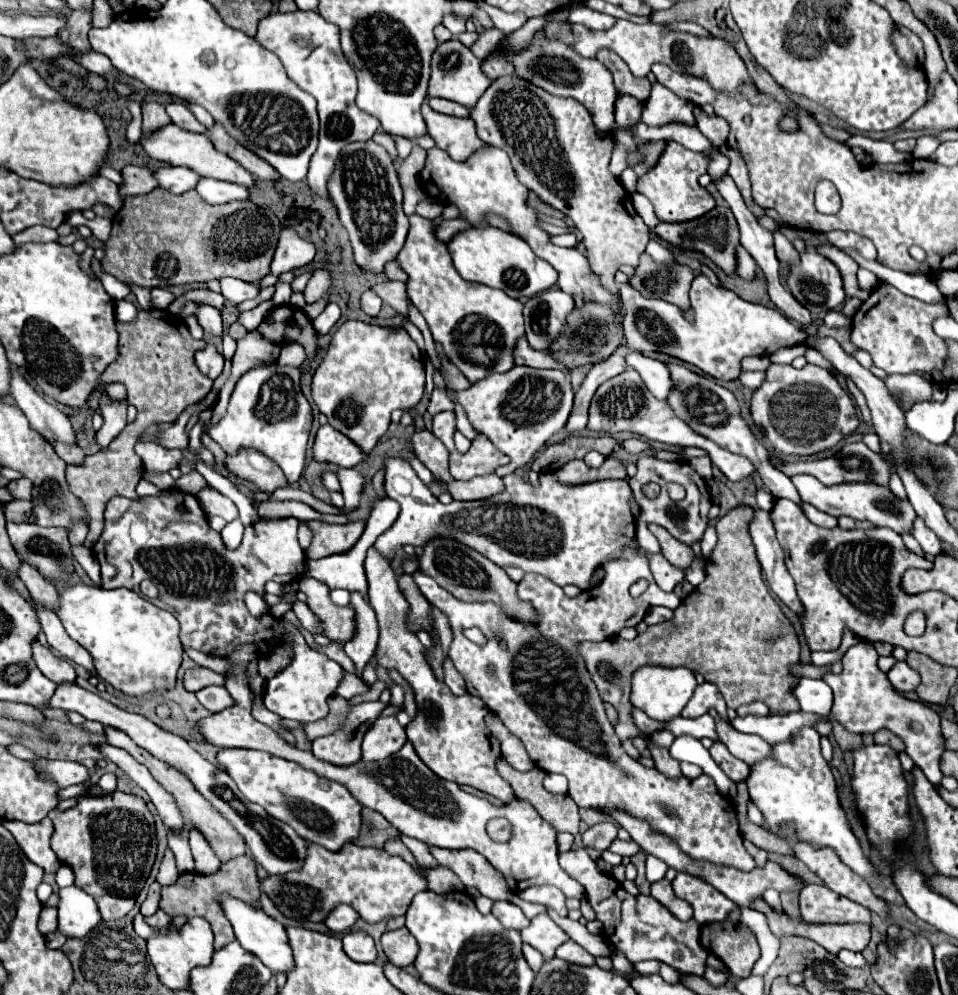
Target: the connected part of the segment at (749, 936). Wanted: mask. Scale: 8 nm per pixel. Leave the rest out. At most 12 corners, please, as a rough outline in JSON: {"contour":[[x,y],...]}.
{"contour":[[740,920],[702,926],[702,946],[738,978],[760,958]]}

